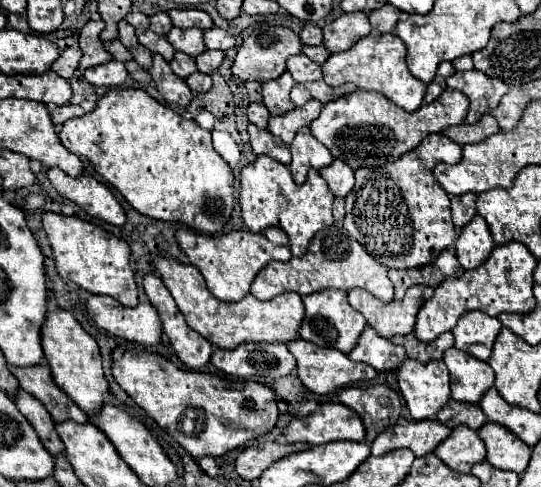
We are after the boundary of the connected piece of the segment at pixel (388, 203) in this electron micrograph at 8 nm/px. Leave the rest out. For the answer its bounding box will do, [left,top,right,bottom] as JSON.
[343,133,461,269]

